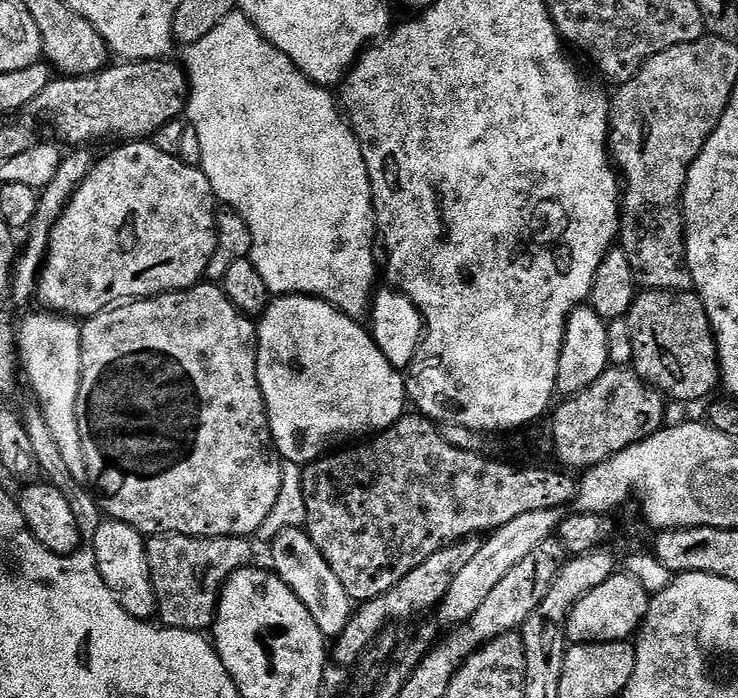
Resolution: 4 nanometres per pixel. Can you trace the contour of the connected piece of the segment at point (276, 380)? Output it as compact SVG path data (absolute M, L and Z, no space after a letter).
M316 294L277 295L259 317L256 334L258 382L264 405L268 407L268 425L276 451L284 460L307 466L337 446L386 431L405 415L404 380L399 370L384 357L385 349L372 341L371 334L360 323L332 301Z

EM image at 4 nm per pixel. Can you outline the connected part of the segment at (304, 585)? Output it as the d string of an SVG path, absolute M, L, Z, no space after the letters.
M303 527L282 530L270 543L272 549L272 564L277 576L292 587L300 601L308 607L314 622L322 630L325 638L335 638L342 634L346 628L346 622L354 611L354 601L349 596L346 586L338 578L332 567L326 562L326 558L318 550Z

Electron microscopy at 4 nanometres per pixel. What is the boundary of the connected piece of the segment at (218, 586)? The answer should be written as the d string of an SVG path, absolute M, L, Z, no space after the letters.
M177 530L164 532L161 536L149 535L146 543L148 569L152 572L158 612L160 608L159 619L169 628L211 629L216 619L220 593L223 592L228 579L236 569L253 563L253 541L243 536L189 534Z

